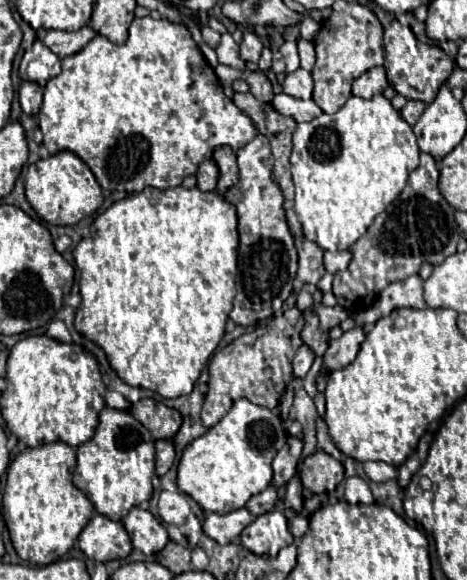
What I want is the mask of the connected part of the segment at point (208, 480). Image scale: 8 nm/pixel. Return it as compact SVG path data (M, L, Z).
M237 400L213 428L185 448L179 462L177 486L205 512L227 514L239 510L251 496L271 486L271 462L283 446L283 438L285 430L277 414L269 408L251 404L249 400Z

